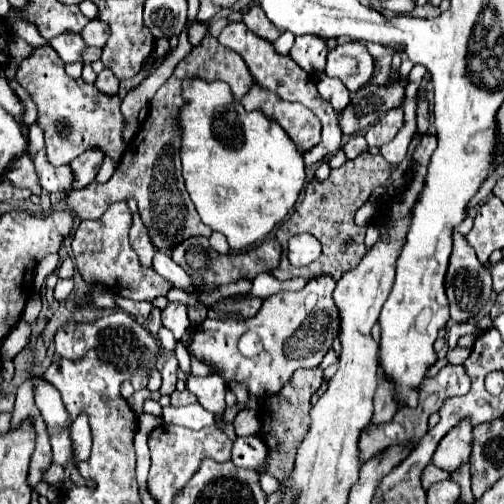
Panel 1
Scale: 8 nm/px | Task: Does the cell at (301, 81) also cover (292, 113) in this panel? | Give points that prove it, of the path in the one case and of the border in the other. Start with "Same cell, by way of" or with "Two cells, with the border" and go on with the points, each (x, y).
Two cells, with the border (259, 85), (267, 90), (271, 90), (271, 92), (274, 92), (284, 101), (302, 104), (319, 118), (322, 124), (322, 138), (316, 145)

